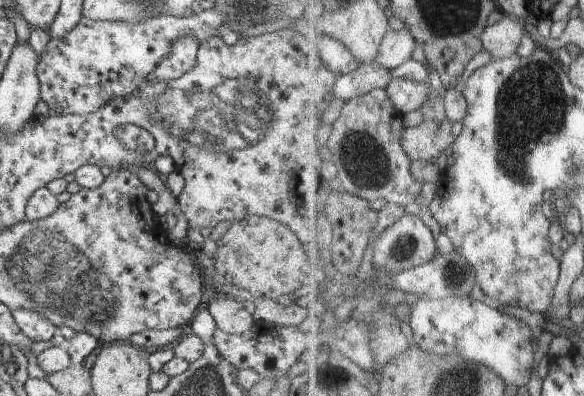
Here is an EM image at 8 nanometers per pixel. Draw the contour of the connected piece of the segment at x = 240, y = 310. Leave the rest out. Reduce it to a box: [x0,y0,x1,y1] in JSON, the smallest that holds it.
[206,296,255,335]

